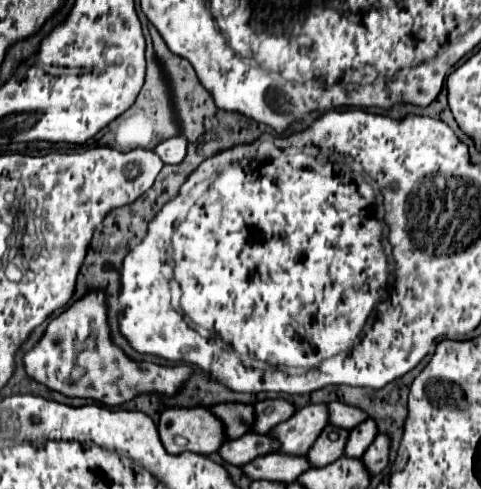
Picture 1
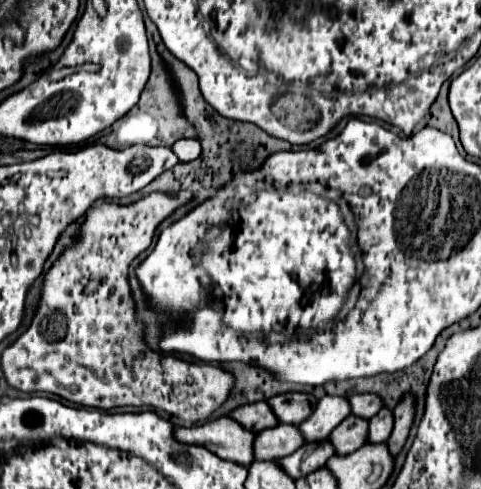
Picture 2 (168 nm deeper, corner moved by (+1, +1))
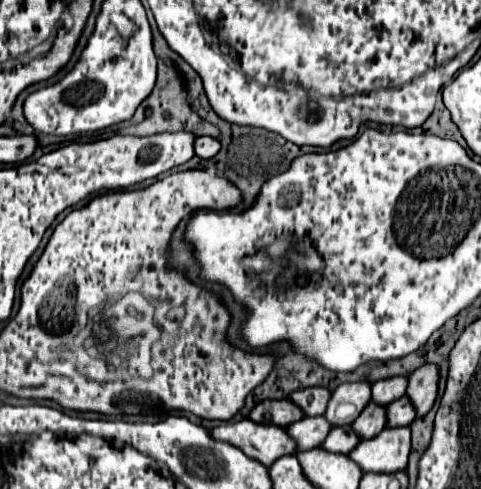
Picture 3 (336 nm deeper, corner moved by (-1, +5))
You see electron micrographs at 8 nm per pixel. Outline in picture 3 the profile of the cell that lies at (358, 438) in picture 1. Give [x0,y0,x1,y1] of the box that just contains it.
[387,395,417,427]

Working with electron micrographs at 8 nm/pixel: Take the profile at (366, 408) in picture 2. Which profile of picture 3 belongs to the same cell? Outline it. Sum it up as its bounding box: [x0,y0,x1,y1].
[373,377,407,405]

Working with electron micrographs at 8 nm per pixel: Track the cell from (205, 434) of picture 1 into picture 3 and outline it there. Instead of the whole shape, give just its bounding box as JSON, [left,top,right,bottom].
[211,419,297,467]

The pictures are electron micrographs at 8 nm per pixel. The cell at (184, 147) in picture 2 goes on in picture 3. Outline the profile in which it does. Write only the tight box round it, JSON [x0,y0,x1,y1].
[195,137,221,159]

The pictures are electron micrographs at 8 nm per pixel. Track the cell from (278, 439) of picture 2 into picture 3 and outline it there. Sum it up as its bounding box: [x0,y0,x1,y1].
[289,415,333,451]

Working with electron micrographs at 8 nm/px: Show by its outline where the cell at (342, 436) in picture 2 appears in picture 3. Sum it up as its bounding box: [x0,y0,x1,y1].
[353,401,387,439]

